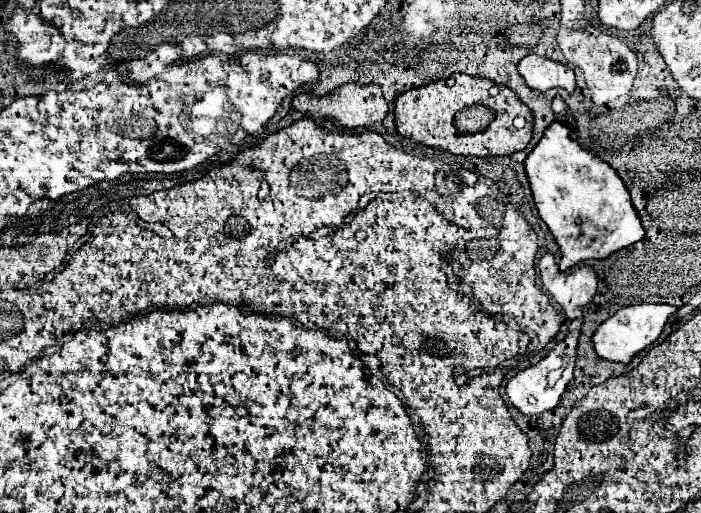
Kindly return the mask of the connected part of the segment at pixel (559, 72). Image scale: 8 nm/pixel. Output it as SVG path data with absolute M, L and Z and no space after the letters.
M529 54L517 64L517 70L523 76L525 84L533 90L539 90L539 92L545 92L549 88L565 88L567 92L575 90L573 68L561 62L555 62L537 54Z

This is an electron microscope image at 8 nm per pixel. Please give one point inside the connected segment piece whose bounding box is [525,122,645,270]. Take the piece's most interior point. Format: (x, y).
(584, 203)

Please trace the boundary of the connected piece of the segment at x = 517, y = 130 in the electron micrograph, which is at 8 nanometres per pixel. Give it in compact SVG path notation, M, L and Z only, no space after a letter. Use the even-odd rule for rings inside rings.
M453 74L453 78L449 78L449 80L437 80L437 82L431 82L427 86L403 92L395 100L395 126L397 126L397 132L401 136L413 140L413 142L427 144L431 148L449 150L449 152L461 154L461 156L507 156L507 154L513 154L517 150L523 150L529 144L531 136L533 136L533 116L531 116L531 110L509 88L499 88L497 96L489 94L491 88L493 88L493 82L487 80L487 78L473 78L473 76L467 76L467 74ZM473 104L489 106L495 112L495 120L483 132L459 134L455 130L455 126L453 126L453 116L455 116L457 110L461 110L465 106L473 106Z

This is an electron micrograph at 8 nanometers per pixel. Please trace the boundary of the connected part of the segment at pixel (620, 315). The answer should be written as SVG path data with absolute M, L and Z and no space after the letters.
M633 304L633 306L625 306L621 308L617 314L613 314L611 318L607 318L601 326L597 326L595 334L593 334L593 346L595 352L605 358L605 360L615 360L615 362L629 362L637 352L641 352L643 348L647 348L649 344L653 344L659 334L663 332L663 326L667 322L667 318L675 312L677 308L671 304Z

